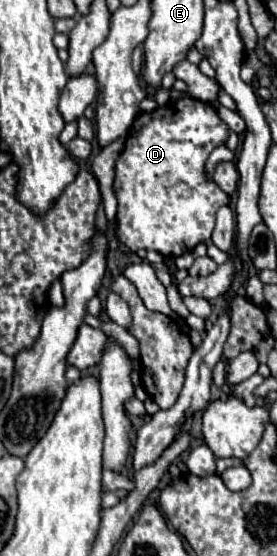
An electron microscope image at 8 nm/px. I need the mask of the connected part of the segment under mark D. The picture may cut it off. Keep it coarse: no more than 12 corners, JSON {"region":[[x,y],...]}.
{"region":[[196,98],[140,112],[116,160],[116,236],[166,258],[230,198],[202,164],[230,130]]}

